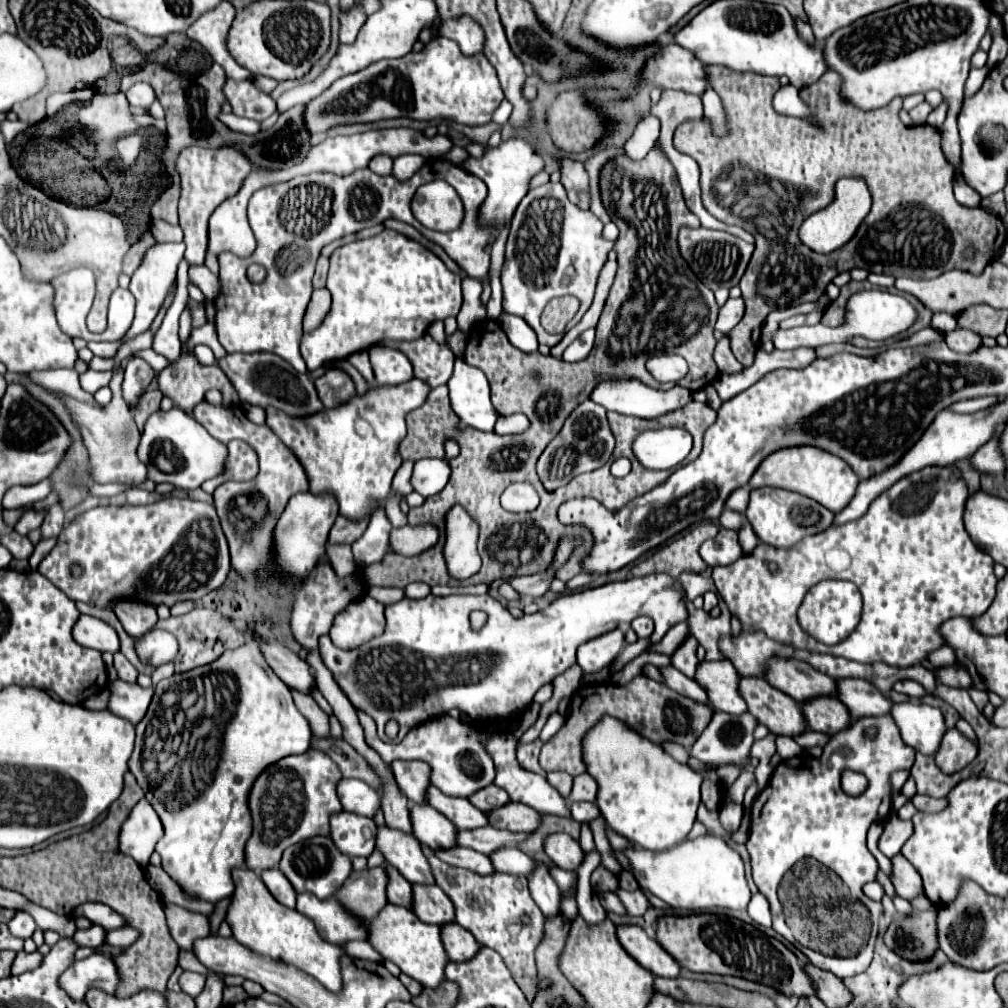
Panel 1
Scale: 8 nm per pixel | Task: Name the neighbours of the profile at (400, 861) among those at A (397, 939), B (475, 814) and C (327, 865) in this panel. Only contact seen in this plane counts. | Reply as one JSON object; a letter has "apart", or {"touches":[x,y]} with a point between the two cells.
{"A":"apart","B":"apart","C":"apart"}

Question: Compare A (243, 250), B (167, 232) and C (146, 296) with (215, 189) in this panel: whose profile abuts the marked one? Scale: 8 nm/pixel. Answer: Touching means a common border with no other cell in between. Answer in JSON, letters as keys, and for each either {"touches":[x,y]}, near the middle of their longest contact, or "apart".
{"A":{"touches":[218,206]},"B":{"touches":[182,231]},"C":{"touches":[185,249]}}

